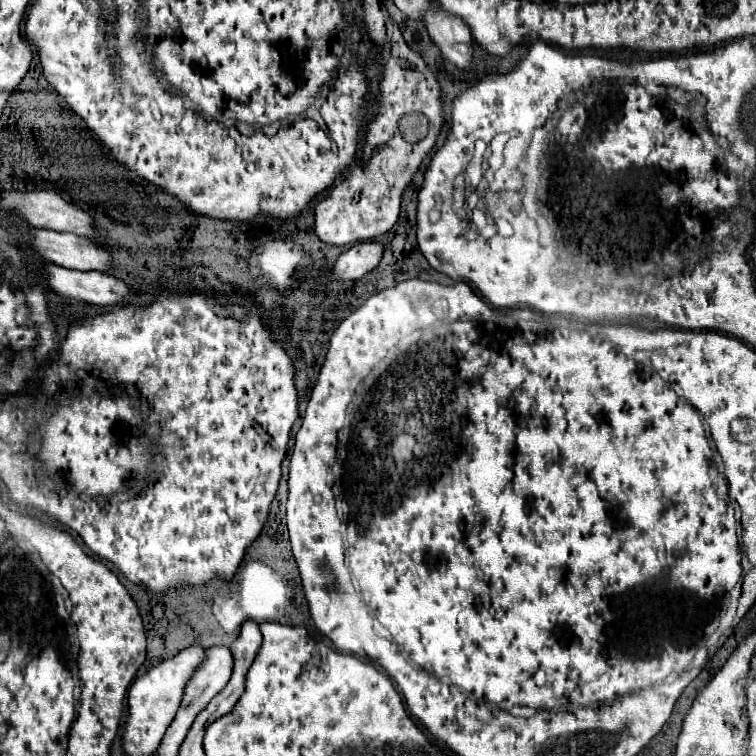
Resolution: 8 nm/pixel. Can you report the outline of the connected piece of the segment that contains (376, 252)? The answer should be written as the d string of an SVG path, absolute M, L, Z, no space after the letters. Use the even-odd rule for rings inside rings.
M358 242L350 250L338 256L336 266L334 266L334 276L344 278L344 280L354 280L362 278L370 270L374 270L382 256L384 256L386 244L382 242Z

